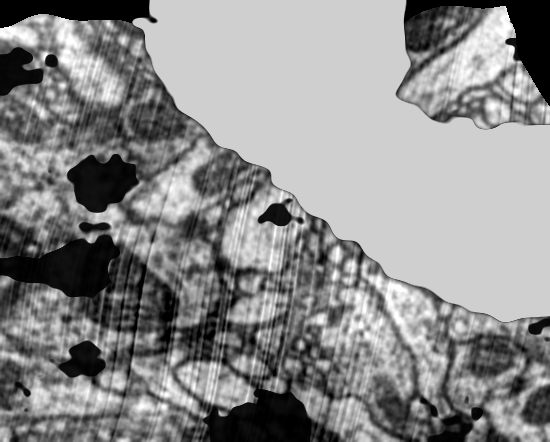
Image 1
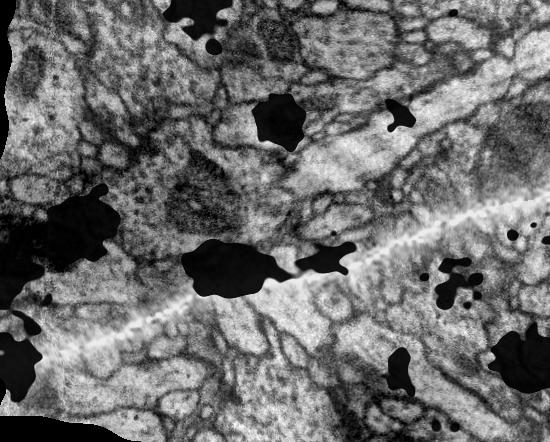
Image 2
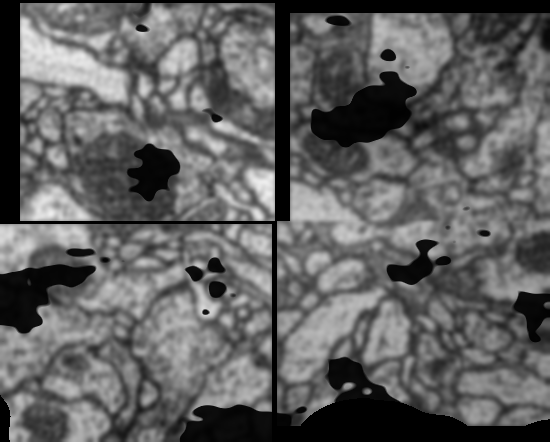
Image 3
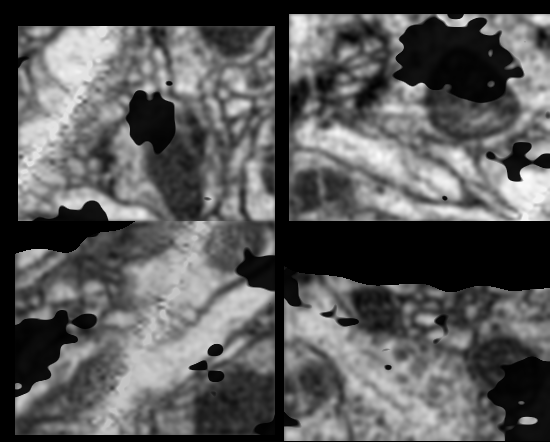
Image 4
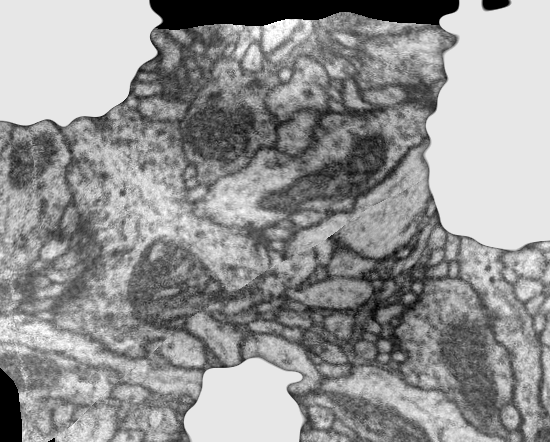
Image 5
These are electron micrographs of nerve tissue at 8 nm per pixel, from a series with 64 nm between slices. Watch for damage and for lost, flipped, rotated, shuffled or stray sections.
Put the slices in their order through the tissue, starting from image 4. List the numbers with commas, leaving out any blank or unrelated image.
4, 5, 1, 2, 3

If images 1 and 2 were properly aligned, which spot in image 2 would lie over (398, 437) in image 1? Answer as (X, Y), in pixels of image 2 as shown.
(466, 386)

